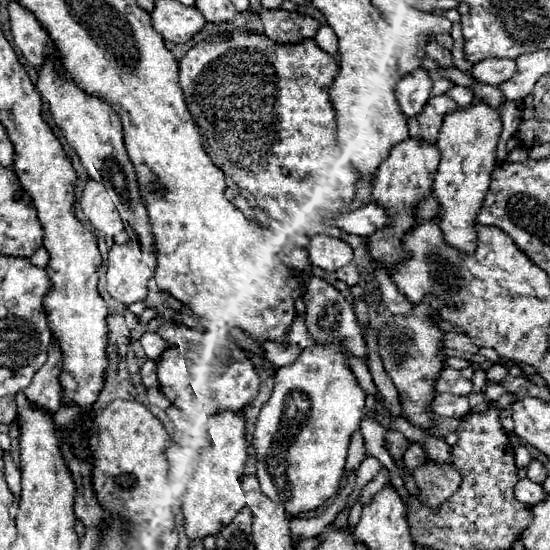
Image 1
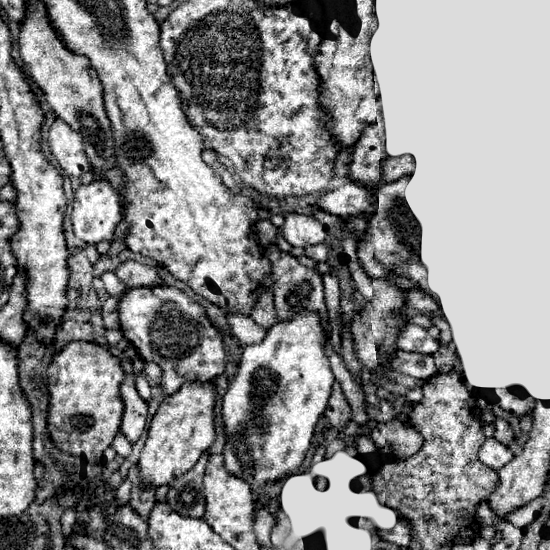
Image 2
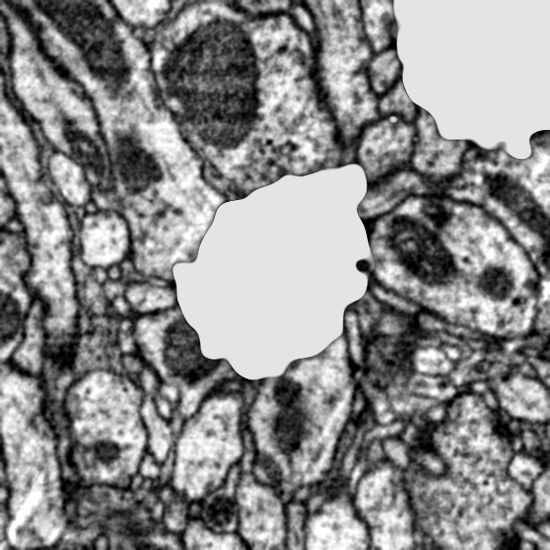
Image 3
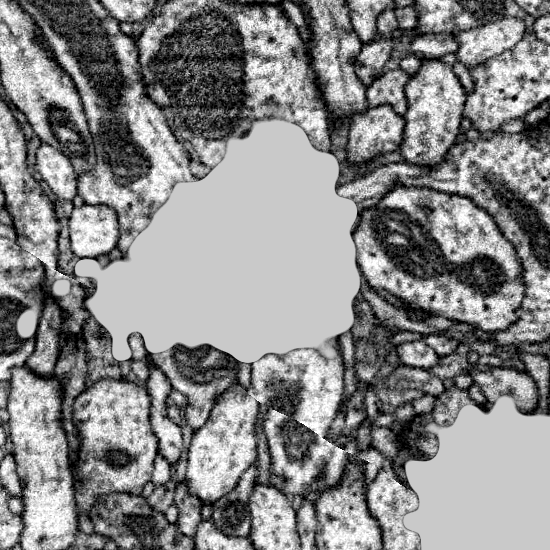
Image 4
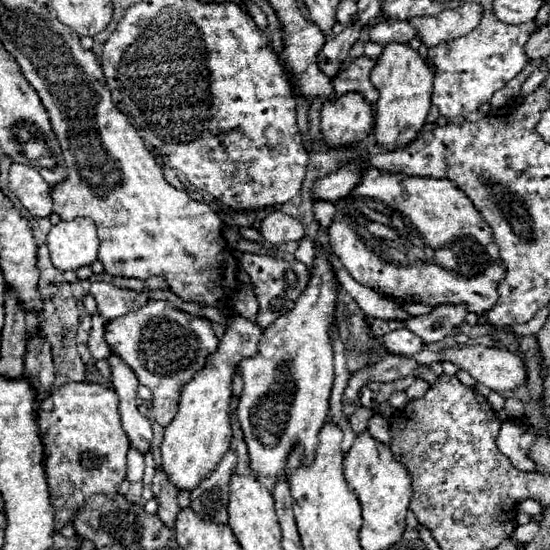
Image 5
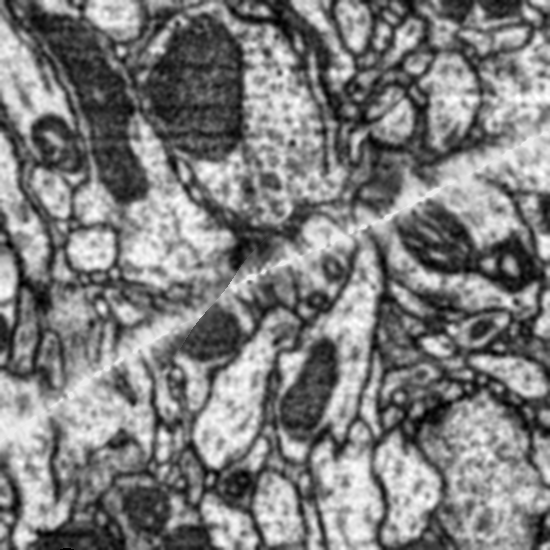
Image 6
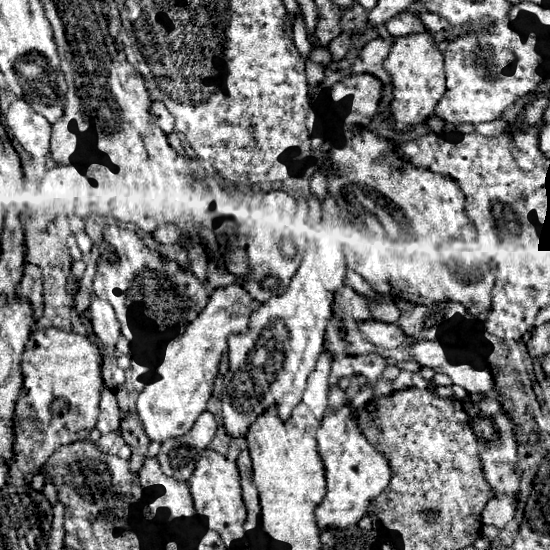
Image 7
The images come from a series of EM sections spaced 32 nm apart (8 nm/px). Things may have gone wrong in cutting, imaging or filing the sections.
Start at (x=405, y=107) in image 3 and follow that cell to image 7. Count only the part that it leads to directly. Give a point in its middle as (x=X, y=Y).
(x=371, y=60)

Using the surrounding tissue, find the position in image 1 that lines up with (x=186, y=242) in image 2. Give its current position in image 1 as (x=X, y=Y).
(x=211, y=279)

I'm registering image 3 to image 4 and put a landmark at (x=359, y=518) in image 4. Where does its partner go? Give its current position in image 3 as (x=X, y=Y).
(x=347, y=511)

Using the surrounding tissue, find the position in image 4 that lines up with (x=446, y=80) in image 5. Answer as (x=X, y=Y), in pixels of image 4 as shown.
(x=479, y=96)

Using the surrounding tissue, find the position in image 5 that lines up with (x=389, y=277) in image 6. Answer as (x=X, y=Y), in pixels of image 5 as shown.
(x=346, y=278)

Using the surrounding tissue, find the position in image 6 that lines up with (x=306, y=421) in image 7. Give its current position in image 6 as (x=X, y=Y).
(x=362, y=437)

